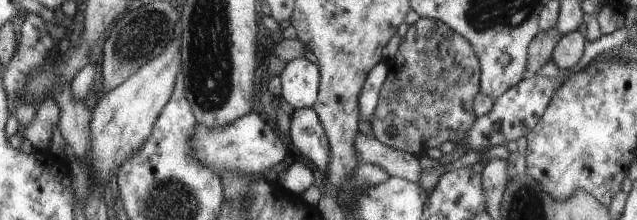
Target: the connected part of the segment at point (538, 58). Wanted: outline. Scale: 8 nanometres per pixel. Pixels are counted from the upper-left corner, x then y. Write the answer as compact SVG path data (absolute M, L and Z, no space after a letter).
M554 26L547 29L547 31L539 31L529 43L527 62L525 63L525 71L523 71L524 79L538 74L541 66L550 61L552 50L561 37L555 29L556 27Z

